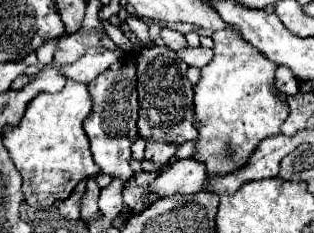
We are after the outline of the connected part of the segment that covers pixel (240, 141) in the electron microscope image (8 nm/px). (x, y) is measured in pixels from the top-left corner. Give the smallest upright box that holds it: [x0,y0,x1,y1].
[192,27,288,177]

